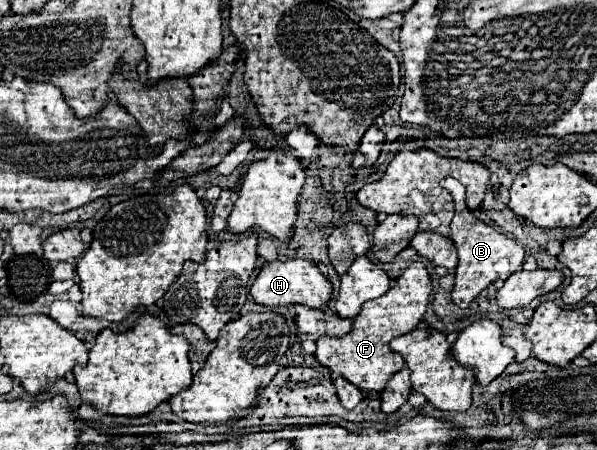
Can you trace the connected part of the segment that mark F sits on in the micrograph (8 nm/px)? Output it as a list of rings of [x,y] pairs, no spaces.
[[[411,262],[407,270],[395,280],[395,286],[375,298],[363,304],[359,316],[353,320],[353,328],[343,338],[329,338],[323,336],[317,340],[317,352],[315,358],[321,366],[327,366],[331,374],[343,376],[353,386],[357,386],[363,392],[381,392],[387,386],[387,380],[405,368],[403,358],[399,354],[389,350],[389,342],[397,336],[403,336],[417,328],[417,324],[423,320],[423,314],[427,310],[431,296],[431,276],[423,262]]]

